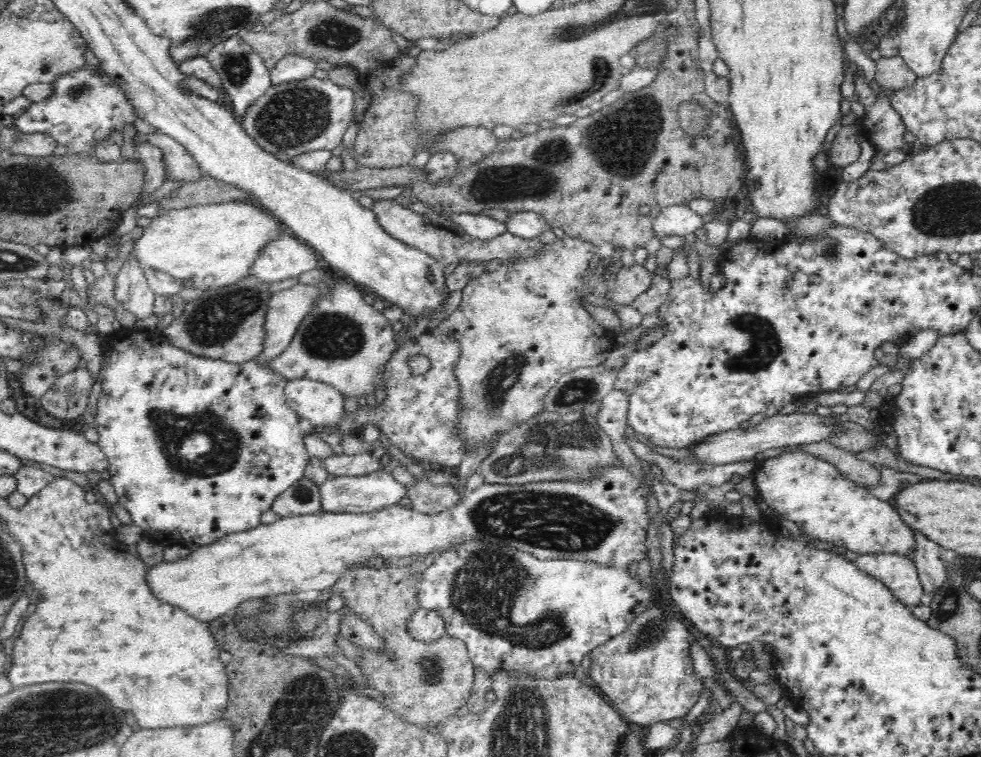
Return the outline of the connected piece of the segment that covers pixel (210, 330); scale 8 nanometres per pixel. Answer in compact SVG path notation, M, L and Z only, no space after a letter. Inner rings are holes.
M249 274L234 284L202 291L198 298L184 305L180 316L162 332L168 343L198 357L224 360L236 364L253 360L263 355L267 340L266 312L270 308L268 281L260 281Z

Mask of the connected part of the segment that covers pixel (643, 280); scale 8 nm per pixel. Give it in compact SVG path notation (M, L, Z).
M645 264L623 266L616 278L615 287L608 298L614 304L631 305L634 299L650 288L656 272L650 272Z

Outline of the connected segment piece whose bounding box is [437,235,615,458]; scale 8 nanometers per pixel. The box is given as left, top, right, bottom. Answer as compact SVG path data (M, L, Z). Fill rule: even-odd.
M565 235L548 244L540 256L502 263L496 270L484 271L468 282L458 308L438 325L440 334L460 344L460 358L453 372L460 387L455 436L461 440L465 458L476 455L480 448L487 448L492 454L506 432L547 412L546 395L561 376L578 368L598 366L615 349L615 334L598 324L581 305L583 274L590 268L596 252L593 244Z

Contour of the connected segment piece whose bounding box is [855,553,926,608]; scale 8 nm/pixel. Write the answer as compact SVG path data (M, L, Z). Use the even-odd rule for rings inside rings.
M868 554L858 556L855 563L866 575L888 585L896 598L908 608L914 608L926 601L916 563L906 555Z

